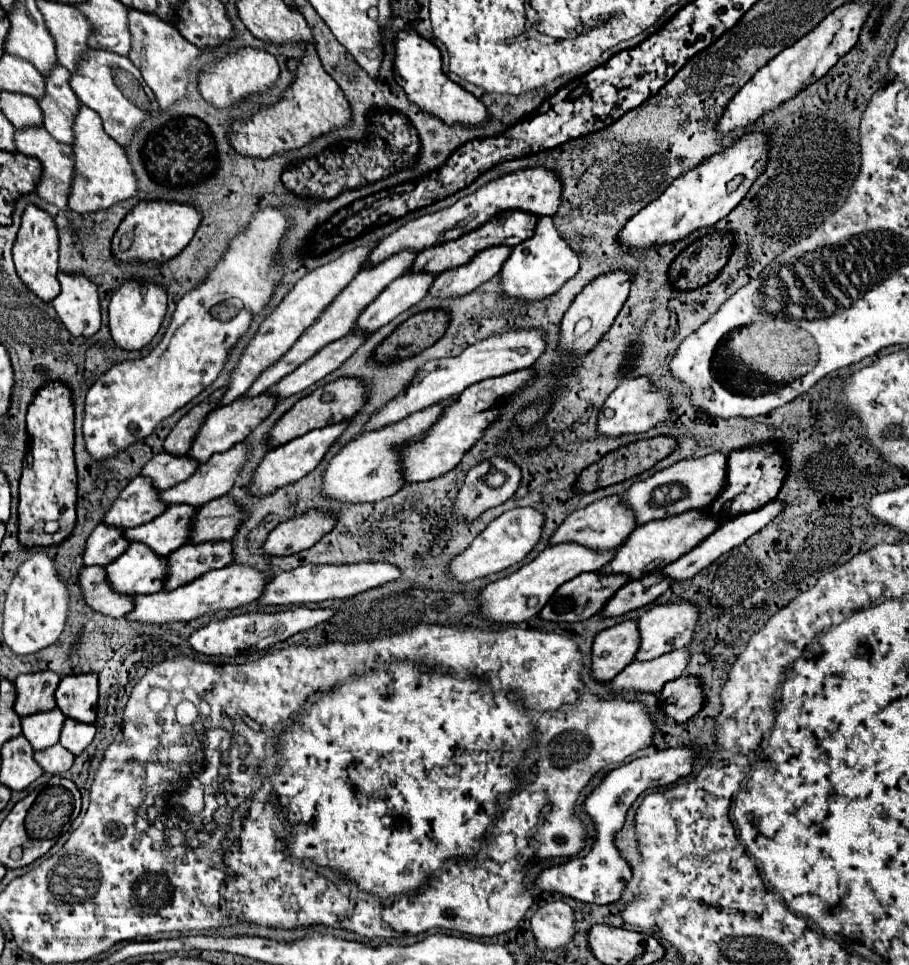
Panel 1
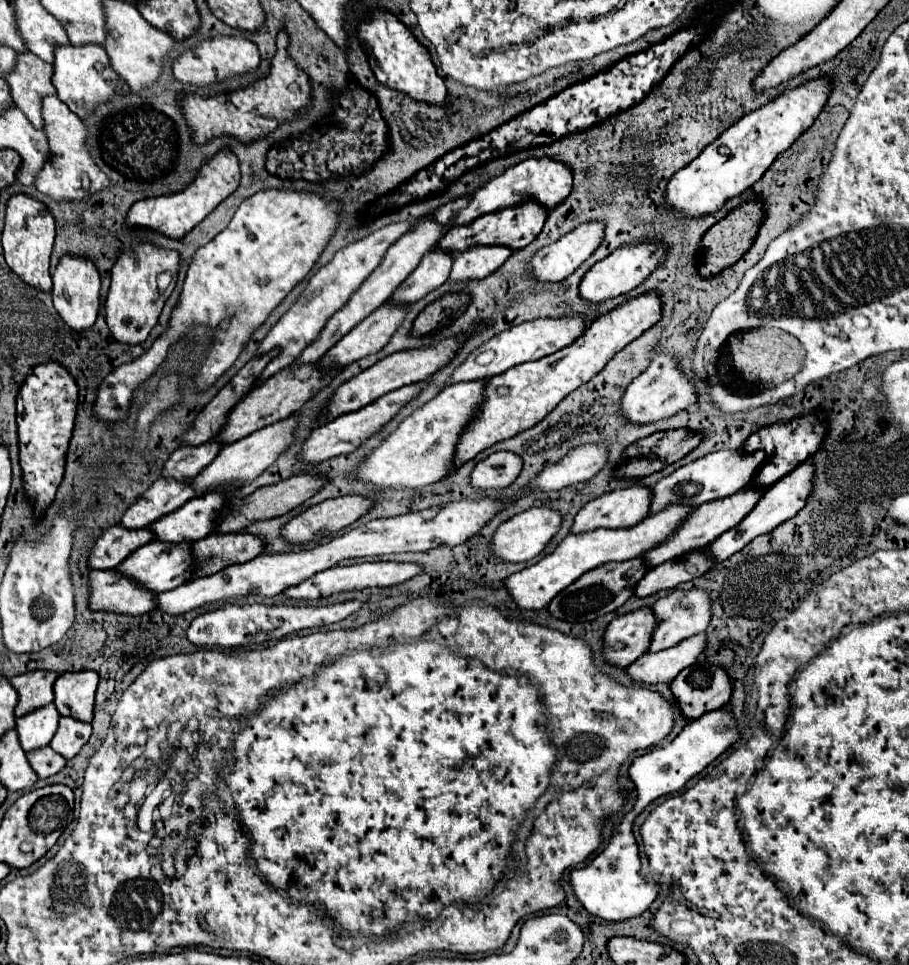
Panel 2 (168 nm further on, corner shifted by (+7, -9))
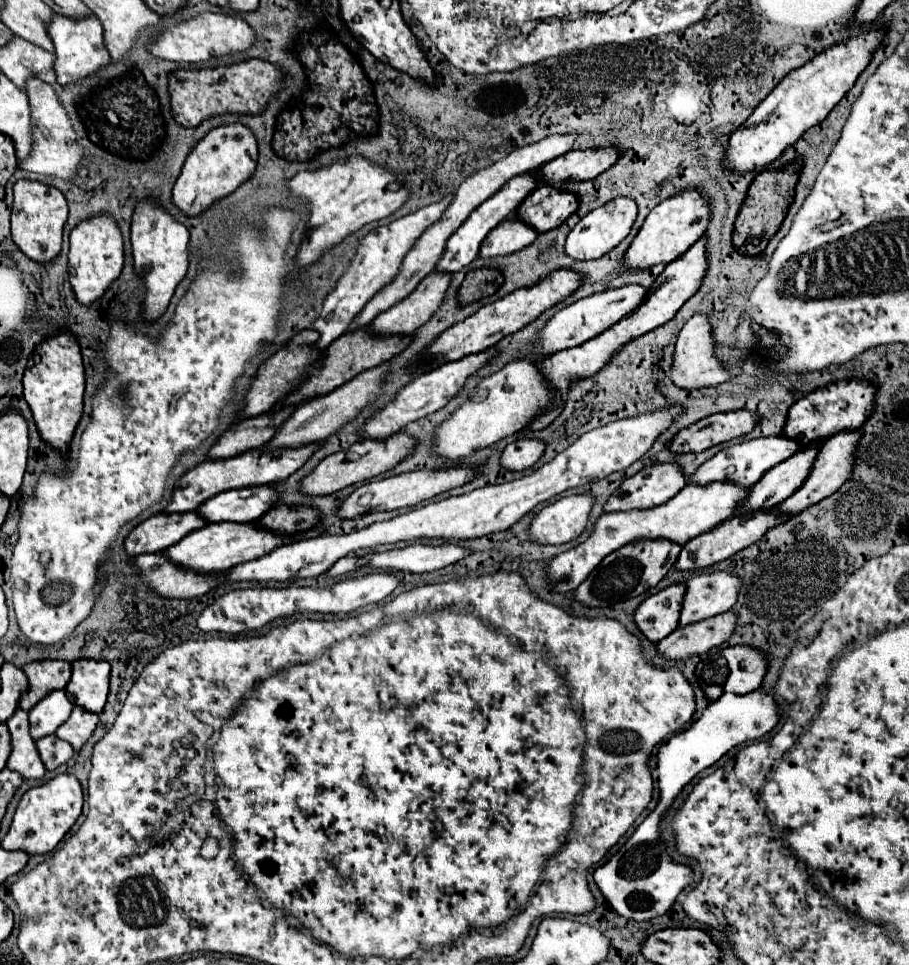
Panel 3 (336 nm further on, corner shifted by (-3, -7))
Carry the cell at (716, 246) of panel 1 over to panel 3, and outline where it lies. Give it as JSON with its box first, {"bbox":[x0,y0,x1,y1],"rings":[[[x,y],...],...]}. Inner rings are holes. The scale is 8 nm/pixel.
{"bbox":[732,167,798,257],"rings":[[[784,167],[780,171],[766,169],[766,171],[760,171],[760,175],[754,177],[754,181],[748,189],[746,201],[740,207],[740,213],[734,221],[732,243],[734,243],[734,249],[738,253],[754,257],[754,255],[760,255],[764,251],[766,243],[774,237],[774,233],[778,231],[778,227],[782,225],[782,221],[786,217],[786,211],[788,211],[788,207],[794,199],[796,181],[798,181],[796,167]]]}

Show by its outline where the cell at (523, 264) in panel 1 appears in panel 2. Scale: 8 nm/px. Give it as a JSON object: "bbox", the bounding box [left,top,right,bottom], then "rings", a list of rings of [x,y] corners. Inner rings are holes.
{"bbox":[532,221,604,281],"rings":[[[588,221],[540,249],[532,259],[532,275],[538,281],[562,281],[572,275],[602,243],[604,221]]]}

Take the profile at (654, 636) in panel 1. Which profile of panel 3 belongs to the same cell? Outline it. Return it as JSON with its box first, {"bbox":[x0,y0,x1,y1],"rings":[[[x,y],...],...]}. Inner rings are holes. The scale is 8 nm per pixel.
{"bbox":[680,571,740,627],"rings":[[[726,571],[692,577],[686,583],[680,627],[730,611],[732,605],[736,603],[738,587],[740,581]]]}

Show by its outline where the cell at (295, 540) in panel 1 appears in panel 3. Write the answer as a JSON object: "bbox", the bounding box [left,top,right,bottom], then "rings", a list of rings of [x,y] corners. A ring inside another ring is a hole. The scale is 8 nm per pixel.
{"bbox":[336,467,472,519],"rings":[[[458,467],[458,469],[448,469],[448,471],[412,471],[412,473],[402,473],[390,479],[382,479],[382,481],[370,481],[362,487],[358,487],[352,495],[348,495],[338,511],[336,517],[338,519],[354,519],[358,515],[366,515],[372,511],[394,511],[394,509],[402,509],[402,507],[412,507],[420,501],[426,501],[438,493],[444,493],[452,487],[460,487],[466,481],[472,479],[472,471]]]}

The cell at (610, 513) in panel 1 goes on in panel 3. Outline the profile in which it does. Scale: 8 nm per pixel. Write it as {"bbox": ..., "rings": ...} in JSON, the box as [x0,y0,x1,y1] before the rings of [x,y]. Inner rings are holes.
{"bbox":[604,463,686,513],"rings":[[[658,463],[652,467],[644,467],[610,495],[604,505],[604,513],[664,505],[680,489],[684,489],[684,485],[686,479],[676,463]]]}

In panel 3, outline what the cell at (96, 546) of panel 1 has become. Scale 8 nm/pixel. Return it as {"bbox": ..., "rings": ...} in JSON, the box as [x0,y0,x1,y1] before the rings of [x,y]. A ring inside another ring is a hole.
{"bbox":[124,511,206,557],"rings":[[[196,511],[152,515],[130,531],[130,535],[124,541],[124,551],[128,557],[164,551],[172,543],[178,543],[190,531],[200,529],[204,523],[206,521],[200,519]]]}

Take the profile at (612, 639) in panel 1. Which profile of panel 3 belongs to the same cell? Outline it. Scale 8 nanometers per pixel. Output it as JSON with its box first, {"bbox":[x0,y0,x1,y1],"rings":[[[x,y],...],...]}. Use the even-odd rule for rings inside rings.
{"bbox":[634,585,684,643],"rings":[[[672,585],[664,591],[650,595],[634,611],[634,623],[646,639],[658,643],[678,627],[682,595],[684,595],[684,585]]]}

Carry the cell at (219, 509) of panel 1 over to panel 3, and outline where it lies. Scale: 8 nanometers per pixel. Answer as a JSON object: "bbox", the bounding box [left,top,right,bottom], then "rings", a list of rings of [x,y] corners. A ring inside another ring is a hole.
{"bbox":[300,431,414,497],"rings":[[[400,431],[394,437],[388,437],[384,441],[358,441],[352,447],[322,459],[318,463],[318,467],[314,467],[314,471],[302,479],[300,491],[302,491],[302,495],[310,495],[310,497],[330,495],[330,493],[336,493],[340,489],[348,487],[348,485],[368,481],[368,479],[392,469],[396,463],[400,463],[410,453],[412,447],[414,447],[414,439],[408,437],[404,431]]]}

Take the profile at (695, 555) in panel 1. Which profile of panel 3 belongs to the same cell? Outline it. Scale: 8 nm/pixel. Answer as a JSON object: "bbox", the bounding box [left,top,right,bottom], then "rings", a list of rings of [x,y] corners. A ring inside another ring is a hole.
{"bbox":[772,431,860,515],"rings":[[[842,431],[830,439],[826,439],[820,449],[818,449],[818,455],[816,455],[816,461],[810,469],[810,475],[806,477],[806,481],[788,497],[784,499],[782,503],[778,503],[776,507],[772,507],[772,513],[774,515],[798,515],[802,513],[804,509],[808,509],[810,505],[816,505],[818,501],[830,497],[832,493],[836,493],[842,483],[850,477],[850,471],[852,471],[852,463],[854,463],[854,451],[856,451],[856,443],[860,439],[860,433],[858,431]]]}

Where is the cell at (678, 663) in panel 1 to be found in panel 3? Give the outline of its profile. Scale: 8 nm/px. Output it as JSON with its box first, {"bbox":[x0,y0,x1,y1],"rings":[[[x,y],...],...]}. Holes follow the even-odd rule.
{"bbox":[656,611,734,661],"rings":[[[726,611],[718,617],[692,623],[692,627],[678,627],[656,645],[658,657],[682,661],[694,655],[704,655],[712,647],[720,647],[734,631],[734,613]]]}

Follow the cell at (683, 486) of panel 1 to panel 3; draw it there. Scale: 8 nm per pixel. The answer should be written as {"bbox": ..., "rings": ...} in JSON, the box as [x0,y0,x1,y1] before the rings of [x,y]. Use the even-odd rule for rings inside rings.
{"bbox":[688,437,800,487],"rings":[[[760,437],[760,439],[752,439],[752,441],[744,441],[744,443],[738,443],[738,445],[732,445],[732,447],[726,447],[722,451],[718,451],[712,459],[708,459],[706,463],[702,463],[696,473],[692,477],[688,477],[688,485],[700,485],[700,487],[706,487],[714,481],[720,481],[720,483],[734,483],[738,487],[752,487],[754,483],[760,481],[760,477],[772,469],[774,465],[786,461],[788,457],[792,457],[796,451],[800,449],[798,443],[794,443],[792,439],[788,437]]]}

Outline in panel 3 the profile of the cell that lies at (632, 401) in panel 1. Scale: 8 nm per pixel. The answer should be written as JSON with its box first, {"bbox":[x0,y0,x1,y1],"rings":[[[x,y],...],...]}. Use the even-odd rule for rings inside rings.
{"bbox":[668,315,730,391],"rings":[[[694,315],[682,327],[678,341],[676,341],[676,349],[674,349],[668,377],[678,389],[686,389],[686,391],[694,391],[694,389],[700,391],[706,387],[718,387],[730,379],[730,373],[724,371],[722,363],[714,355],[714,341],[710,339],[710,323],[708,323],[706,315]]]}

